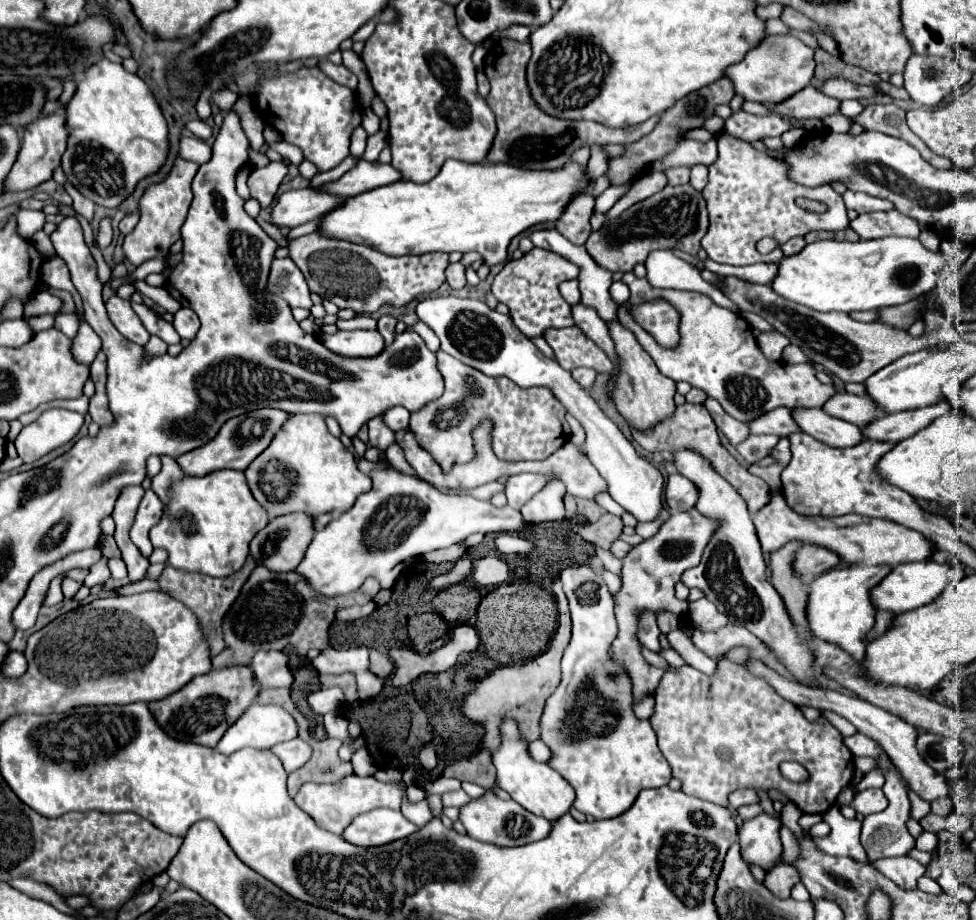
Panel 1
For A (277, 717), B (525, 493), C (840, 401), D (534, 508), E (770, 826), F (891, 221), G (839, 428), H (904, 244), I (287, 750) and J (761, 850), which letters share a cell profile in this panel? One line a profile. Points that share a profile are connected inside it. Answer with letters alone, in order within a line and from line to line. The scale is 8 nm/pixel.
A
B
C
D
E J
F
G
H
I

